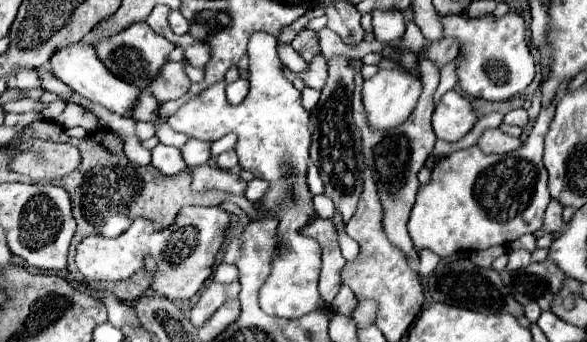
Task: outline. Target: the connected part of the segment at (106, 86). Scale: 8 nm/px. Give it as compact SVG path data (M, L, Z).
M83 42L69 44L67 48L61 48L59 52L55 52L55 56L51 56L51 60L49 60L49 70L55 78L65 82L73 92L77 92L77 94L89 98L91 102L97 102L97 104L101 104L101 106L105 106L111 112L121 114L121 116L129 116L129 112L137 100L137 94L139 94L139 88L113 76L103 66L103 62L97 58L95 50Z

